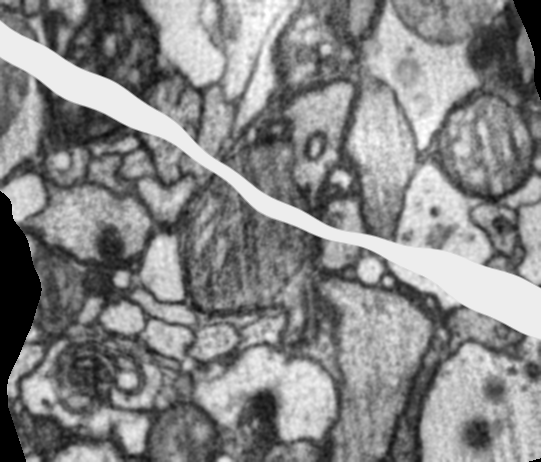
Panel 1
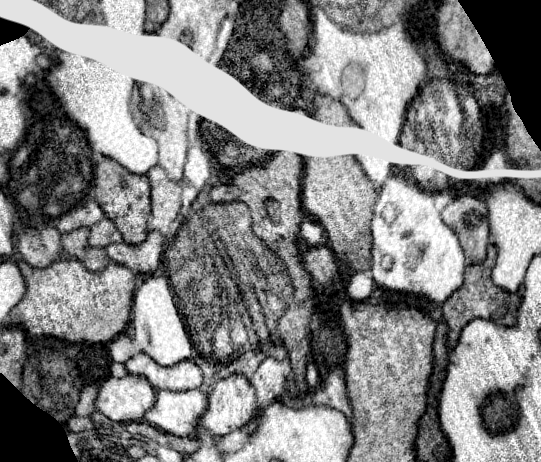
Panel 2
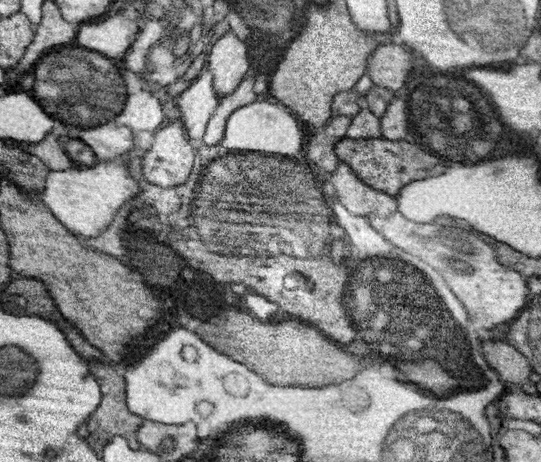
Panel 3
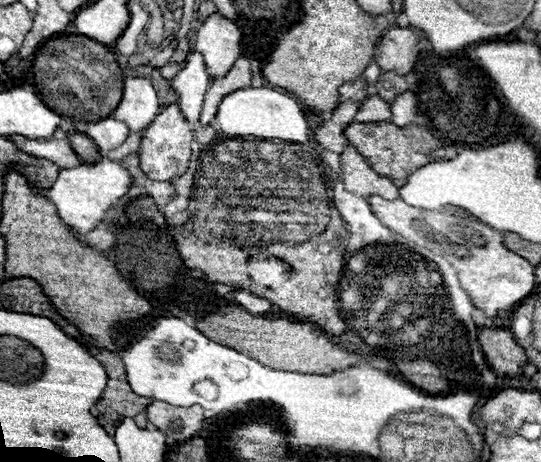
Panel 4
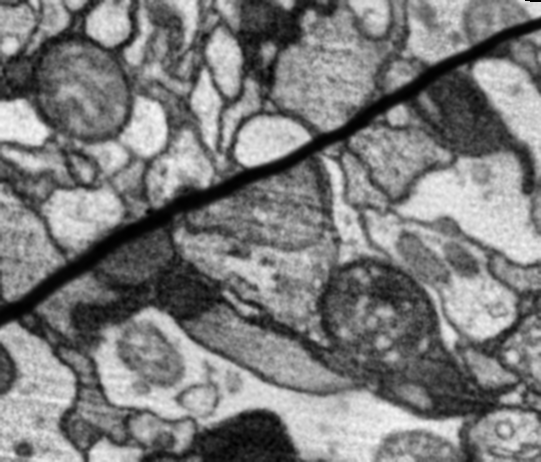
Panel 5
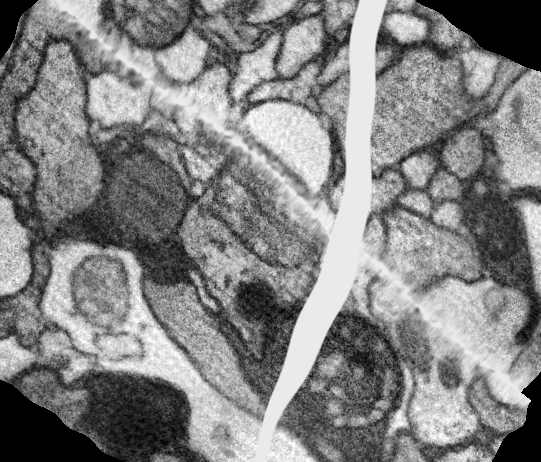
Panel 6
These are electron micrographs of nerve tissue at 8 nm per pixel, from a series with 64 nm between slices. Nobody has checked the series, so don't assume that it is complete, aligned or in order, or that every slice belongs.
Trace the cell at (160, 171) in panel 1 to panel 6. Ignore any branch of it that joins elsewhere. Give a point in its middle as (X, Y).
(421, 251)

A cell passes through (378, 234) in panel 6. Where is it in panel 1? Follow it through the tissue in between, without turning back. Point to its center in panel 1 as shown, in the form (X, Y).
(217, 120)

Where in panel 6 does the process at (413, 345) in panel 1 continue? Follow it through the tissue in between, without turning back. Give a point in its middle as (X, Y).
(53, 128)

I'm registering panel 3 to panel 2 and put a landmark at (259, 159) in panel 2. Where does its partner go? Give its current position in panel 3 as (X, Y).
(357, 304)

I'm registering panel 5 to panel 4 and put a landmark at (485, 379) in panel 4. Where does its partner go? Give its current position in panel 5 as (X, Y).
(478, 400)

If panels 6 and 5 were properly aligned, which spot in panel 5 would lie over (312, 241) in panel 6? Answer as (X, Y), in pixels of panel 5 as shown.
(317, 202)

